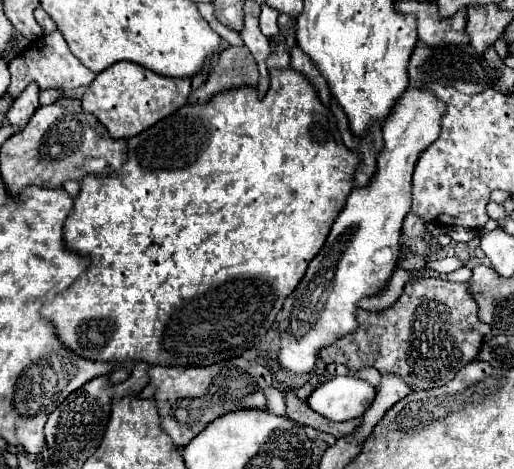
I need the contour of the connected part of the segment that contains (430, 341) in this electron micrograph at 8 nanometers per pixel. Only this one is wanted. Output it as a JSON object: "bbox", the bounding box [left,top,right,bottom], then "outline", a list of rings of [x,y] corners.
{"bbox":[320,278,490,390],"outline":[[[444,278],[416,280],[404,288],[398,302],[392,308],[388,308],[386,312],[376,314],[376,312],[360,310],[360,314],[356,314],[356,320],[360,322],[360,328],[356,330],[356,334],[346,334],[344,338],[340,338],[340,342],[334,342],[332,346],[326,346],[324,350],[320,350],[320,358],[326,364],[338,362],[338,364],[346,366],[350,370],[350,374],[354,374],[366,366],[376,368],[380,374],[400,374],[400,378],[404,378],[404,382],[408,382],[412,388],[420,388],[420,390],[444,386],[456,376],[458,370],[462,370],[468,362],[472,362],[476,358],[476,354],[482,346],[482,340],[490,332],[490,326],[480,322],[476,310],[478,310],[478,306],[476,306],[474,298],[470,296],[470,288],[466,282],[458,284],[458,282],[450,282]]]}

